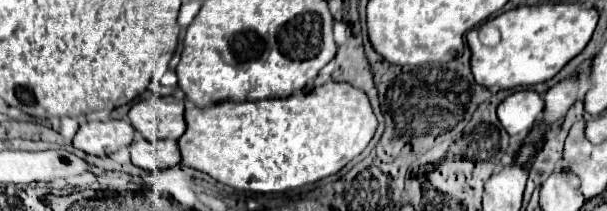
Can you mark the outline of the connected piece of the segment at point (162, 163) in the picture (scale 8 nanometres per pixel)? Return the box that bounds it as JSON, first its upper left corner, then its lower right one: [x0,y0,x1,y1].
[131,132,181,170]

